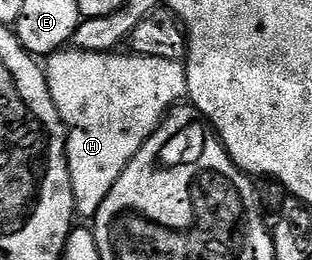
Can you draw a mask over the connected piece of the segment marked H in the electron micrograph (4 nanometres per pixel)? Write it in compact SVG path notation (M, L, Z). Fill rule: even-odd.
M71 46L66 50L54 52L51 56L46 57L45 71L47 74L47 85L49 86L49 94L53 98L53 102L57 106L57 110L61 114L63 124L67 129L67 165L69 166L69 178L73 186L73 194L75 195L75 210L80 217L87 216L93 218L97 214L97 210L101 210L101 202L105 202L105 198L109 198L109 190L113 190L113 186L117 182L117 178L121 178L123 171L129 166L129 162L141 150L141 146L156 132L159 125L163 123L164 116L175 107L176 104L186 101L187 95L187 69L184 61L170 60L169 58L157 58L156 56L136 56L134 54L126 54L122 56L122 51L113 52L82 52L81 49Z

